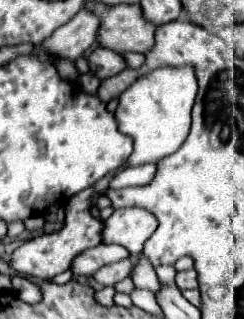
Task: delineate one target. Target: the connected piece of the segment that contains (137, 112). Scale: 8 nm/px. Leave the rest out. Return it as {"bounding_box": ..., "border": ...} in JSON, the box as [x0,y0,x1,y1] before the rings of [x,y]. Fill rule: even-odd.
{"bounding_box":[94,68,197,194],"border":[[[155,68],[153,72],[135,80],[125,92],[119,96],[119,106],[115,110],[117,128],[133,138],[133,154],[129,156],[125,165],[115,172],[99,180],[94,186],[97,194],[107,188],[111,178],[123,170],[125,166],[137,166],[147,162],[159,162],[161,158],[173,154],[187,138],[191,130],[191,108],[197,96],[197,78],[193,68]]]}

